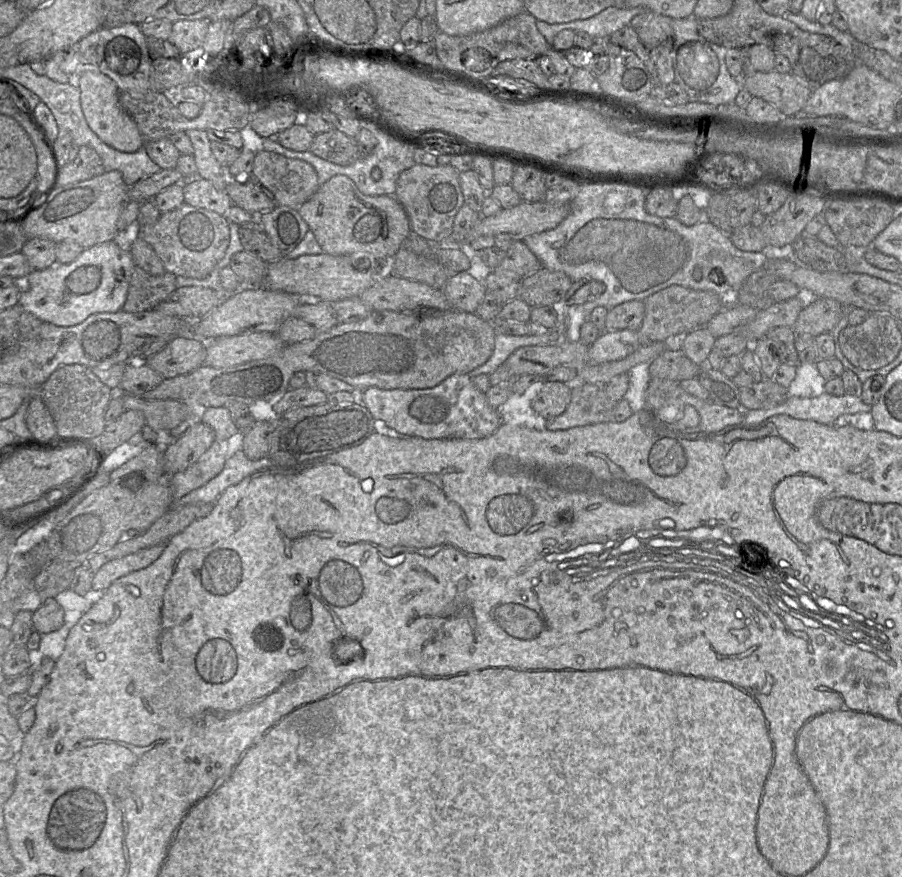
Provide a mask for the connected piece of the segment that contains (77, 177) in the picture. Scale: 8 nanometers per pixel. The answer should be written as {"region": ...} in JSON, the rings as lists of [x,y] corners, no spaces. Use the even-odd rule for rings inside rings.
{"region":[[[80,146],[75,159],[60,166],[57,185],[67,185],[91,179],[105,172],[102,160],[91,147]]]}

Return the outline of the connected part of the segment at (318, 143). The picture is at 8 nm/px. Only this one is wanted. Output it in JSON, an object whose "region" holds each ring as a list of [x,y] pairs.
{"region":[[[336,128],[315,135],[309,151],[341,166],[351,165],[362,157],[362,147],[355,137],[350,137]]]}

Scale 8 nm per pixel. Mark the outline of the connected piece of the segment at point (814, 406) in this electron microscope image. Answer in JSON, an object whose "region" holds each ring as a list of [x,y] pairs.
{"region":[[[824,392],[818,397],[789,397],[784,403],[771,409],[743,411],[743,424],[761,424],[777,415],[788,415],[801,420],[812,420],[820,424],[837,424],[841,417],[871,412],[872,406],[864,403],[861,397],[834,396]]]}

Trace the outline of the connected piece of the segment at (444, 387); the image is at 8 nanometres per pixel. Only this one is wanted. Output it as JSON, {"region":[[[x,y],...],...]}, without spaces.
{"region":[[[453,374],[440,384],[425,389],[380,389],[369,387],[361,391],[361,400],[374,419],[384,421],[388,427],[403,436],[417,436],[424,439],[482,439],[492,435],[502,424],[498,410],[489,404],[486,394],[475,387],[468,374]]]}

